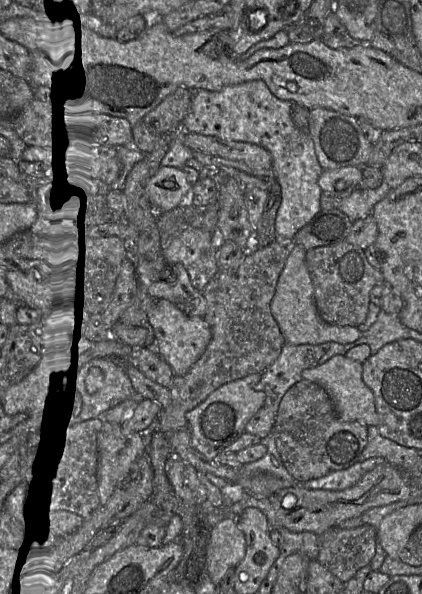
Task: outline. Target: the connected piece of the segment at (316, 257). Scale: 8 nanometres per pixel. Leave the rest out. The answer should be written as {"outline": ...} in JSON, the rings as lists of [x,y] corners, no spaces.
{"outline":[[[342,240],[330,246],[309,249],[306,265],[310,273],[315,293],[315,303],[320,317],[337,326],[358,327],[367,318],[370,291],[384,283],[380,270],[373,268],[359,247]]]}

